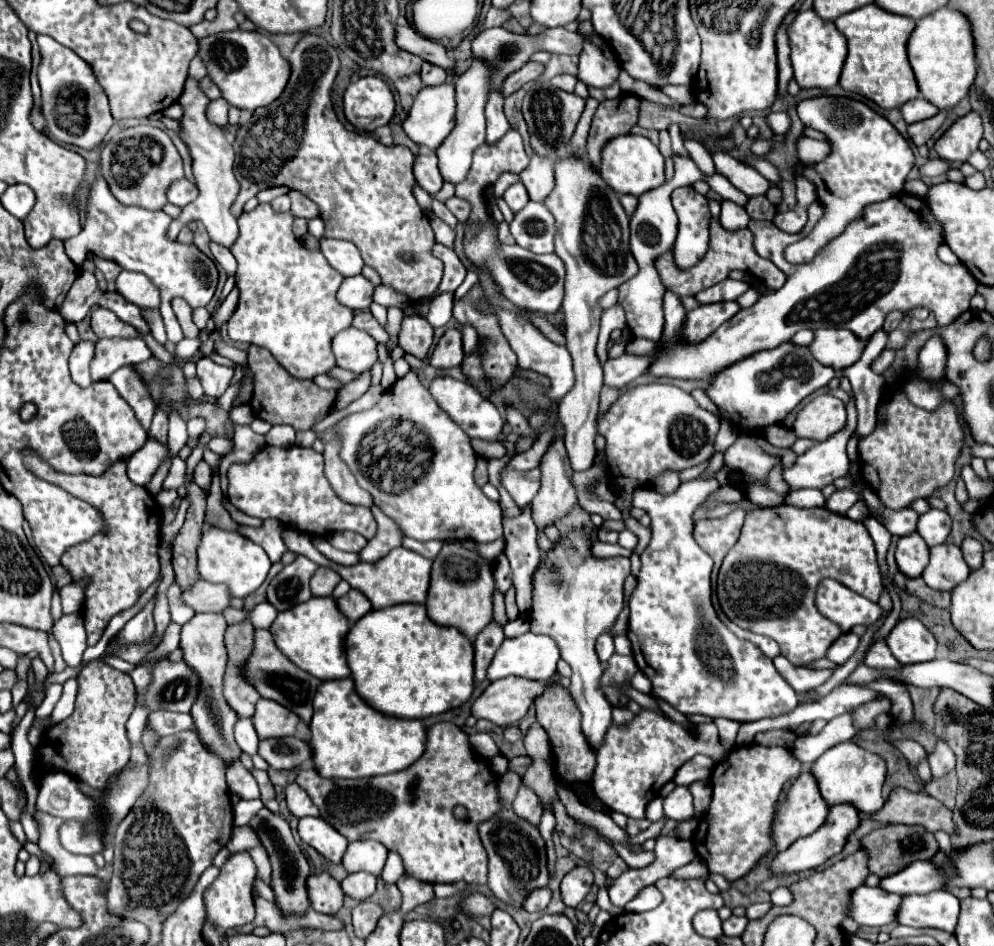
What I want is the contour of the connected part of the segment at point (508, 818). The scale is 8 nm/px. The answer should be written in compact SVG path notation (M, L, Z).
M508 770L504 776L500 776L500 796L504 800L504 808L500 814L484 824L480 824L480 838L488 852L490 860L490 874L488 874L488 886L494 894L494 898L512 904L514 908L522 908L528 894L532 894L536 888L548 886L548 870L546 870L546 846L540 838L538 828L530 826L526 820L520 820L512 812L512 800L520 788L520 774Z

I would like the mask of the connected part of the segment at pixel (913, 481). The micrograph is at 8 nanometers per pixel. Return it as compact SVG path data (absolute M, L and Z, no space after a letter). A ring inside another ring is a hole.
M902 378L902 380L886 386L884 396L880 398L876 428L874 428L872 434L864 436L858 442L862 478L874 490L874 494L880 498L880 502L890 510L904 510L914 500L928 498L936 488L946 486L954 478L956 458L960 456L962 446L964 446L964 426L960 424L960 412L954 406L954 402L944 400L940 404L940 408L936 408L932 412L928 412L924 408L918 408L908 400L908 396L904 392L904 382L906 380L908 378Z

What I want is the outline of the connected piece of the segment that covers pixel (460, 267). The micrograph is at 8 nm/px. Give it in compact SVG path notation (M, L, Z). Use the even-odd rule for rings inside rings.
M434 244L432 254L436 254L436 256L442 260L444 271L440 288L436 288L435 293L423 300L424 305L421 305L421 311L424 317L427 316L429 311L428 304L433 298L442 294L442 292L454 292L454 290L462 284L462 280L464 280L464 276L466 276L466 268L464 268L464 264L460 262L460 258L456 256L456 252L454 252L452 248L448 248L448 246L444 246L444 244Z

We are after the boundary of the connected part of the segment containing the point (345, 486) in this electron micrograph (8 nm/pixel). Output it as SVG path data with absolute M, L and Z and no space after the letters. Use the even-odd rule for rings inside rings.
M330 442L324 446L324 460L326 460L326 478L334 492L348 504L360 504L366 508L374 506L372 496L368 496L366 490L362 490L348 470L348 466L338 456L338 442Z

